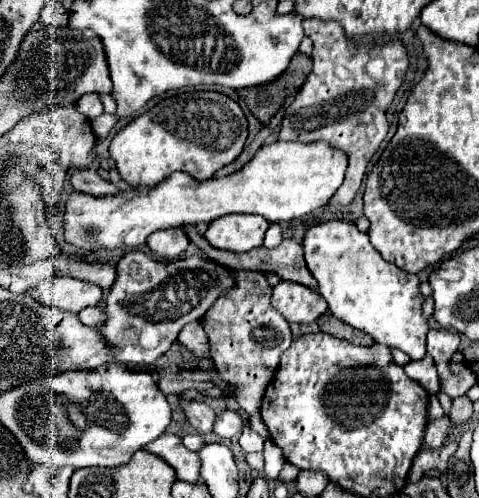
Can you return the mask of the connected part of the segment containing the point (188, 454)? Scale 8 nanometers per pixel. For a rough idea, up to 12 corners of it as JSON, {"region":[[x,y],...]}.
{"region":[[161,434],[143,450],[173,466],[179,480],[199,480],[197,452],[177,434]]}

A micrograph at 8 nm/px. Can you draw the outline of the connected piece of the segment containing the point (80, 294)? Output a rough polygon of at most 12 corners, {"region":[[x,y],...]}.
{"region":[[69,276],[33,286],[35,298],[67,312],[103,300],[103,290]]}

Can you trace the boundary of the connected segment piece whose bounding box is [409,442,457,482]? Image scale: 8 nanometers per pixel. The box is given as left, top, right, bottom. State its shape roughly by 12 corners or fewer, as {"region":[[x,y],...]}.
{"region":[[457,442],[423,448],[415,456],[409,480],[421,480],[429,470],[443,472]]}

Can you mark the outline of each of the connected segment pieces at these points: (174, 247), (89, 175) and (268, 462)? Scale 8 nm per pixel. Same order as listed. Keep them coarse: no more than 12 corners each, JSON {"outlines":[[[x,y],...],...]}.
{"outlines":[[[181,228],[153,232],[147,246],[171,260],[185,252],[189,238]],[[89,168],[71,174],[71,186],[93,196],[107,196],[115,186]],[[265,442],[265,472],[275,480],[285,464],[283,452]]]}

